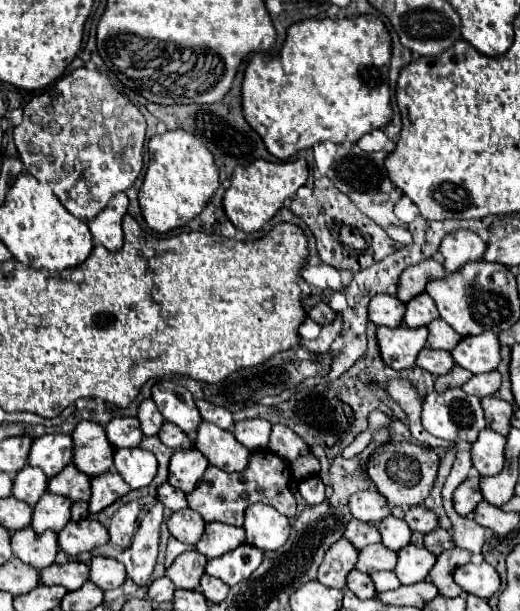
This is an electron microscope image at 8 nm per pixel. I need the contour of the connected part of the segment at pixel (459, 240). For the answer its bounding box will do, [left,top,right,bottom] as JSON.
[440,229,486,273]

